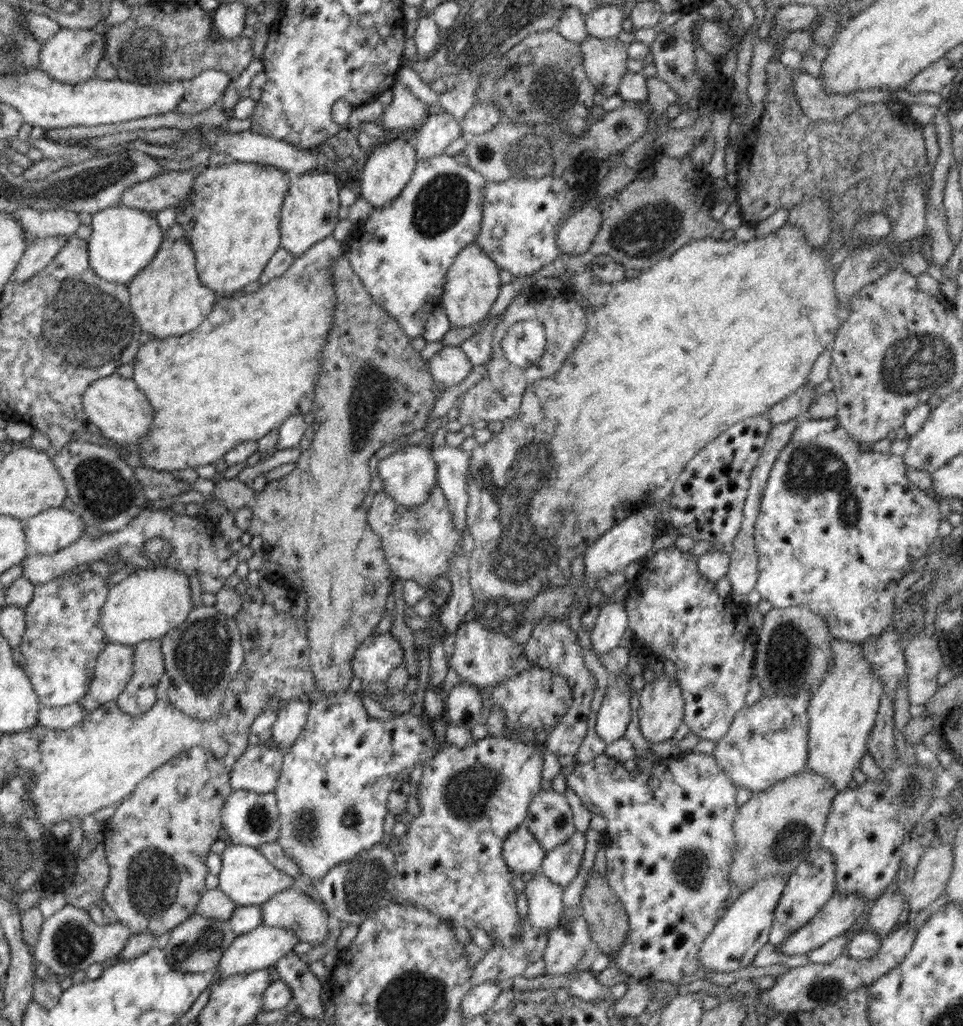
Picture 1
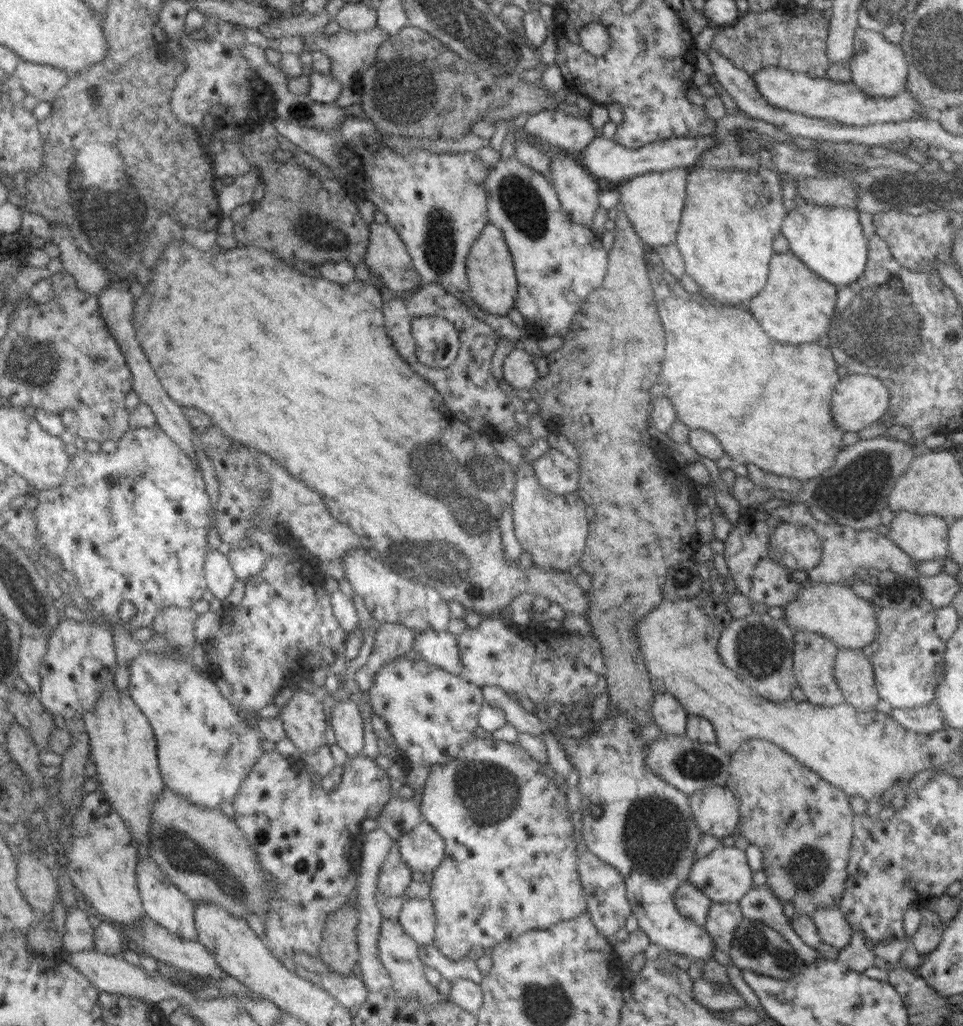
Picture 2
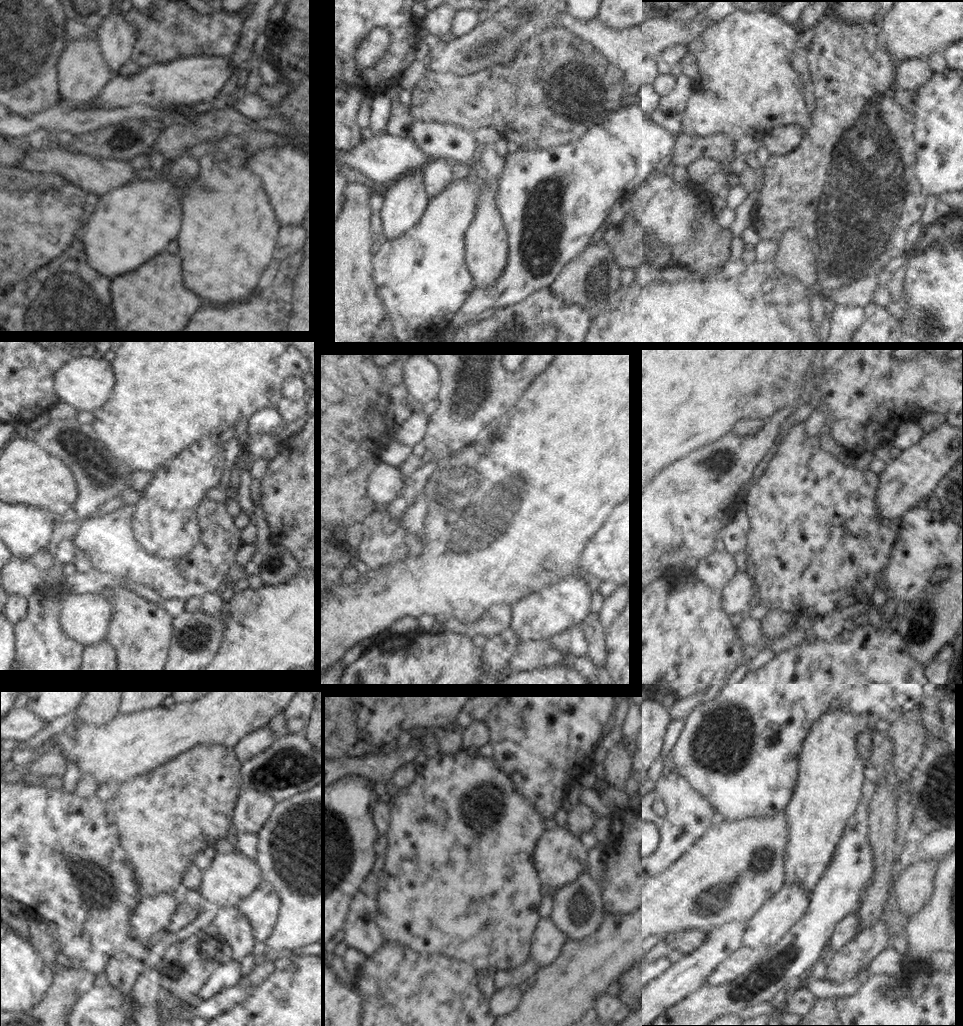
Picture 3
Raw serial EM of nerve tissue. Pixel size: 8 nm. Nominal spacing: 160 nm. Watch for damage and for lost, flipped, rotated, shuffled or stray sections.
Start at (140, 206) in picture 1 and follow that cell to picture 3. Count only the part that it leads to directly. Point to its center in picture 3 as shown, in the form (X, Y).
(94, 176)

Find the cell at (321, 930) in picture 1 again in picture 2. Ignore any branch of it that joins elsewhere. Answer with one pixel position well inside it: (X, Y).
(690, 902)

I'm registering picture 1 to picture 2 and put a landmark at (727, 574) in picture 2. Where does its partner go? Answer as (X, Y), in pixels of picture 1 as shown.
(235, 574)

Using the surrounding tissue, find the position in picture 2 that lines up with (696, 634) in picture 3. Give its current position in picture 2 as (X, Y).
(264, 627)

